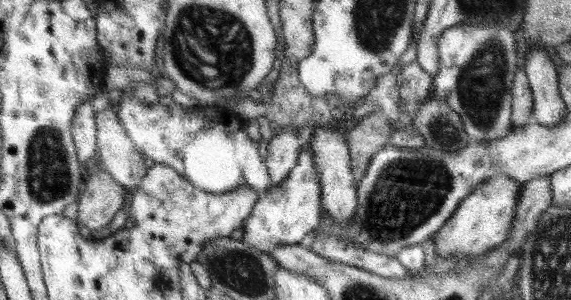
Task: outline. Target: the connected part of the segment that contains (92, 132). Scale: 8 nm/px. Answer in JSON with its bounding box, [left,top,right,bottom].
[71,100,97,164]

